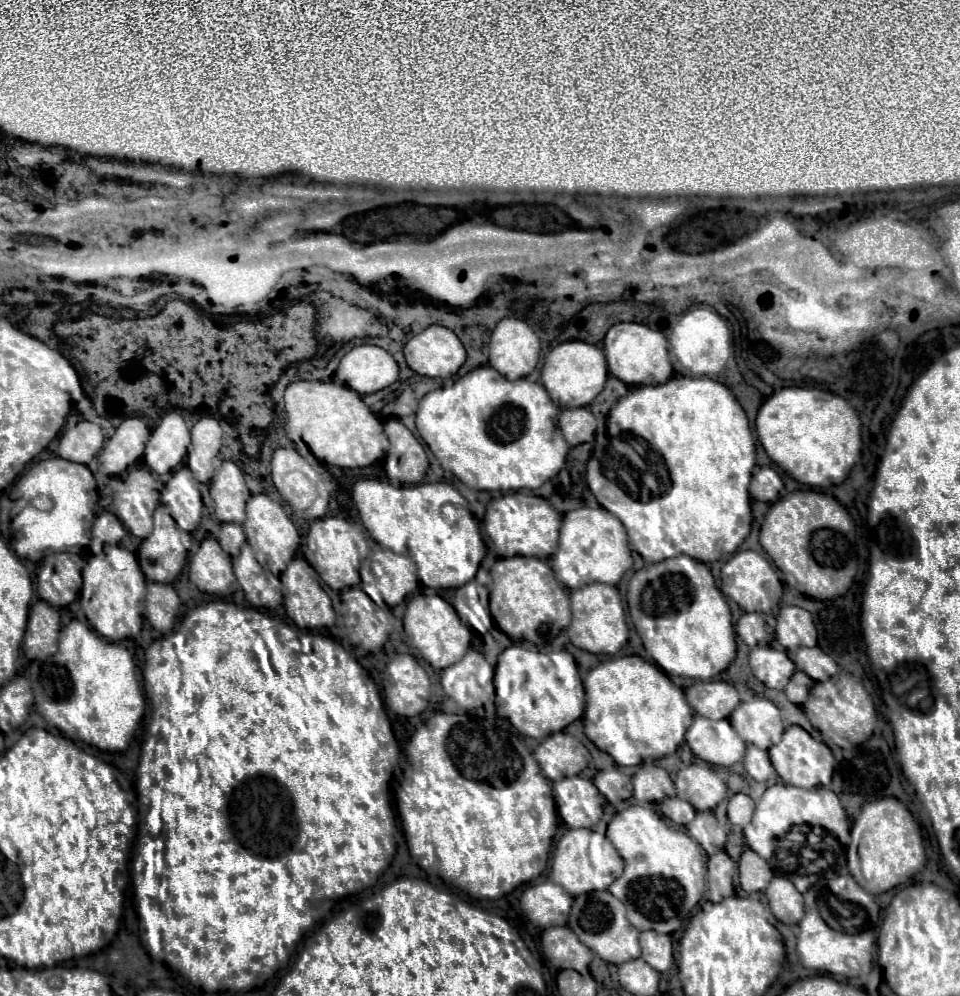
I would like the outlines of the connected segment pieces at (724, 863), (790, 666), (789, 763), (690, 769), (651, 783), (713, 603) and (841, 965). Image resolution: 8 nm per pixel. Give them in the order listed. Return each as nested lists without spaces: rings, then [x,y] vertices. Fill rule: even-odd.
[[[724,851],[708,859],[708,891],[712,901],[722,901],[734,895],[734,873],[736,863]]]
[[[754,647],[750,651],[750,669],[766,687],[784,689],[796,667],[784,651],[772,647]]]
[[[792,725],[784,731],[782,741],[768,749],[770,761],[778,773],[778,777],[794,787],[812,789],[812,787],[828,787],[832,783],[834,773],[834,755],[826,743],[812,739],[800,725]]]
[[[688,765],[676,775],[676,795],[696,811],[712,811],[726,797],[726,783],[718,777],[718,773],[706,765]]]
[[[640,765],[632,777],[634,799],[642,803],[660,803],[664,797],[674,795],[674,783],[670,775],[656,765]]]
[[[678,555],[640,569],[628,585],[628,609],[646,653],[666,675],[712,679],[736,657],[732,613],[718,591],[710,569],[700,561]]]
[[[808,911],[804,919],[798,923],[798,945],[796,953],[804,967],[840,975],[840,977],[858,977],[860,973],[868,973],[872,967],[872,951],[876,945],[874,931],[860,931],[854,935],[834,931],[826,925],[818,911]]]

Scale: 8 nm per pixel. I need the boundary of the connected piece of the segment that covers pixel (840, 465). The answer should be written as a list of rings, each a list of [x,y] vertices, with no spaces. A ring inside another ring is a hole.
[[[784,387],[758,411],[756,433],[768,457],[796,481],[812,487],[840,485],[860,461],[860,419],[846,399],[830,391]]]

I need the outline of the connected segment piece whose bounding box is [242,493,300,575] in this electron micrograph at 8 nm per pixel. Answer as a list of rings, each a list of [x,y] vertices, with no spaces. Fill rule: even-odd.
[[[262,493],[252,495],[246,503],[246,521],[244,521],[242,527],[244,527],[246,537],[252,537],[254,547],[266,555],[268,569],[274,575],[280,575],[286,569],[286,565],[290,563],[290,559],[294,557],[294,553],[298,549],[298,543],[300,543],[300,535],[298,535],[294,523],[284,513],[282,505],[272,501],[268,495],[262,495]]]

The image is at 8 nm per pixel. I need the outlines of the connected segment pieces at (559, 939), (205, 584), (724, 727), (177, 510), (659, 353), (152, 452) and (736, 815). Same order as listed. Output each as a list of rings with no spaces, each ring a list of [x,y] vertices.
[[[550,927],[542,933],[540,941],[544,957],[554,969],[574,969],[588,975],[588,963],[592,961],[590,949],[574,937],[570,927]]]
[[[212,537],[204,539],[200,549],[190,557],[188,579],[204,593],[232,595],[238,589],[232,557]]]
[[[696,715],[686,731],[686,743],[696,757],[724,767],[738,763],[746,751],[746,743],[738,737],[738,733],[734,733],[728,719],[710,721]]]
[[[186,465],[174,471],[168,483],[164,483],[160,503],[184,531],[194,531],[198,527],[202,519],[202,499],[198,483]]]
[[[642,323],[612,325],[604,337],[604,353],[610,373],[626,385],[660,385],[672,377],[666,337],[660,331],[652,331]]]
[[[170,411],[162,417],[160,425],[152,431],[144,461],[156,473],[168,473],[176,465],[182,463],[186,449],[190,445],[190,429],[180,413]]]
[[[736,793],[734,797],[730,797],[728,801],[728,819],[732,825],[748,825],[750,819],[754,815],[754,801],[744,795],[744,793]]]

